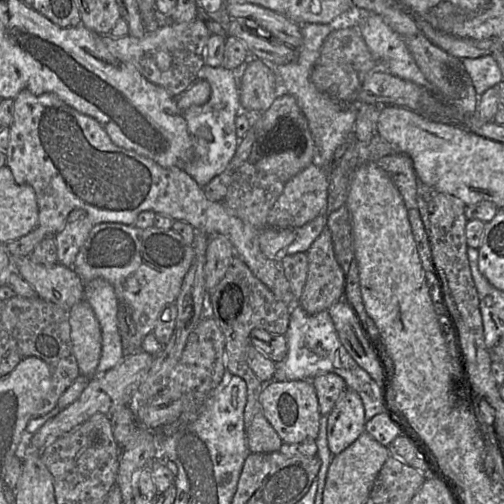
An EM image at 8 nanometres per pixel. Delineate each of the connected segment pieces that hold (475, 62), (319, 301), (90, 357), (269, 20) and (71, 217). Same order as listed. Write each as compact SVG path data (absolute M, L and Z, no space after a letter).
M491 55L465 58L462 59L462 62L478 97L503 80L500 67Z
M324 227L307 251L308 273L299 304L310 315L327 311L342 299L345 273L336 260L332 236Z
M86 299L70 310L69 323L73 353L80 374L91 379L96 374L102 350L102 334L99 321Z
M227 3L227 10L232 19L252 19L271 38L296 50L303 42L301 25L282 14L250 3Z
M77 208L68 215L63 229L55 235L59 264L73 267L75 258L92 228L93 224L84 209Z

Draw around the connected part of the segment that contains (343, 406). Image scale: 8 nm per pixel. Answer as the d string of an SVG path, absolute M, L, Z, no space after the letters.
M347 388L328 415L327 440L335 456L353 444L365 431L365 409L361 397Z

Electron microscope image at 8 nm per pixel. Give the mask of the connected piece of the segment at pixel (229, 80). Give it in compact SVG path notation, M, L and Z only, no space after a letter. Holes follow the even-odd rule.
M205 64L198 73L198 79L203 79L209 82L211 86L211 94L209 100L205 104L193 105L183 112L192 140L193 155L192 159L183 165L181 169L190 175L201 188L204 188L214 177L220 175L226 170L230 161L234 157L240 141L236 134L236 118L243 113L244 110L240 103L240 91L233 70L226 69L223 66L211 67ZM203 126L210 128L212 133L211 141L207 141L198 135L199 129Z

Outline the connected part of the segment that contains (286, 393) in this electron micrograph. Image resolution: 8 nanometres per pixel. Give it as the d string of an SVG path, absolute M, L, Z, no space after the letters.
M311 380L271 381L260 395L264 416L283 443L297 444L315 441L320 429L320 409L316 390Z

